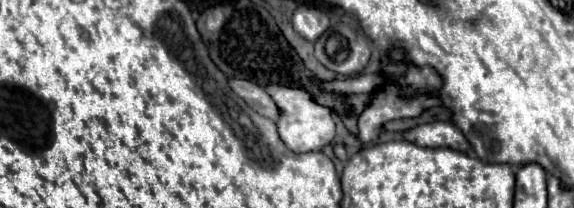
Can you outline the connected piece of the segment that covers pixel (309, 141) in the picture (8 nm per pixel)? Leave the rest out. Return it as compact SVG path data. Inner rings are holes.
M268 83L268 85L264 85L264 91L274 99L276 107L278 107L278 119L276 119L278 135L290 151L294 151L294 153L324 151L324 147L332 143L336 129L334 129L330 109L316 103L306 87L290 87L290 85L282 85L282 83Z

